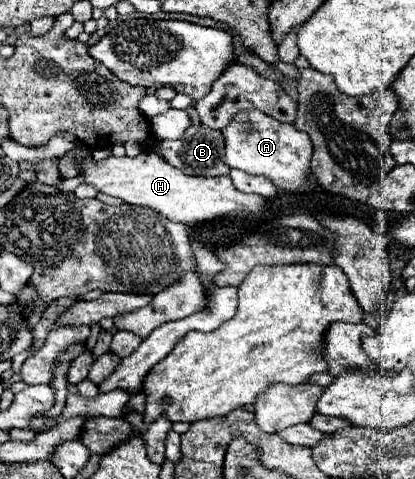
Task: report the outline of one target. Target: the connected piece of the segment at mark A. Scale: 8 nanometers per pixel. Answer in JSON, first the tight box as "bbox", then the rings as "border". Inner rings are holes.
{"bbox":[222,110,312,192],"border":[[[260,110],[238,112],[232,118],[232,122],[222,130],[222,136],[226,142],[224,162],[230,168],[240,168],[248,174],[258,174],[258,176],[262,174],[286,192],[310,190],[306,176],[310,174],[312,142],[308,134],[298,132],[292,124],[272,120],[268,114]]]}

